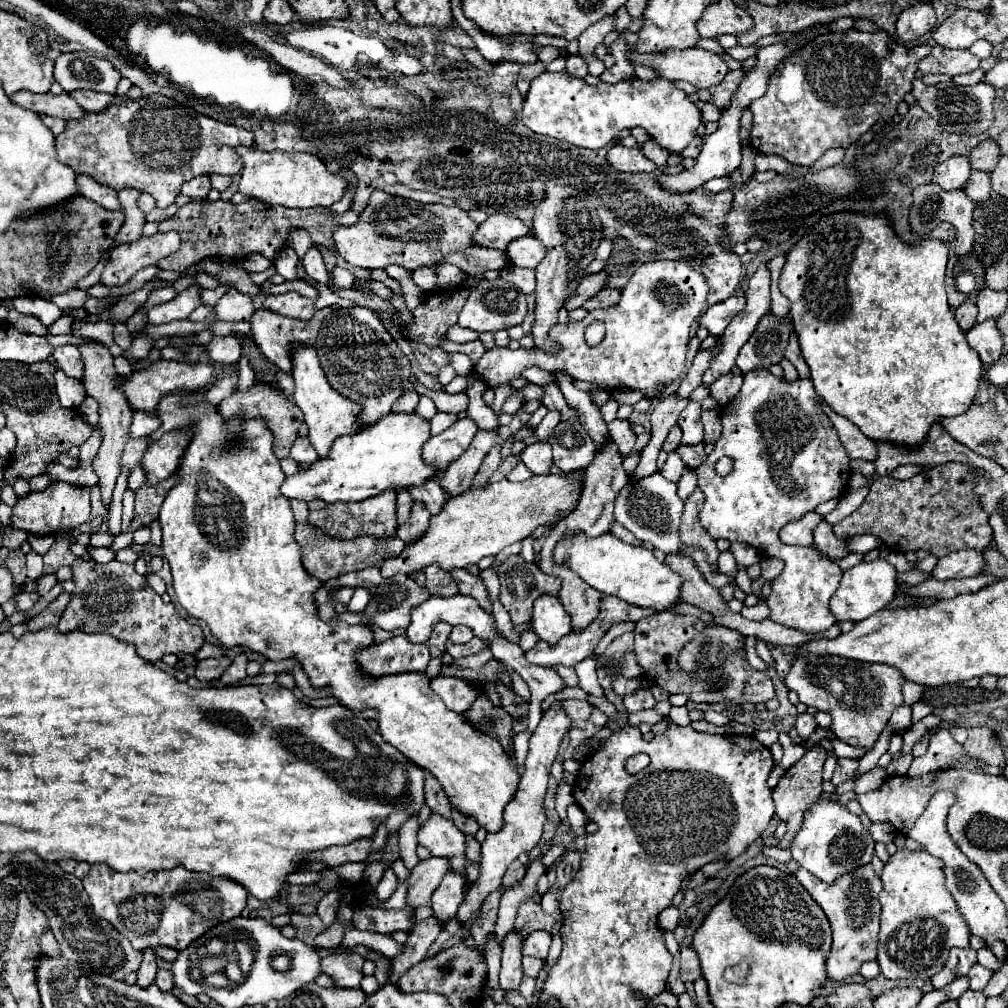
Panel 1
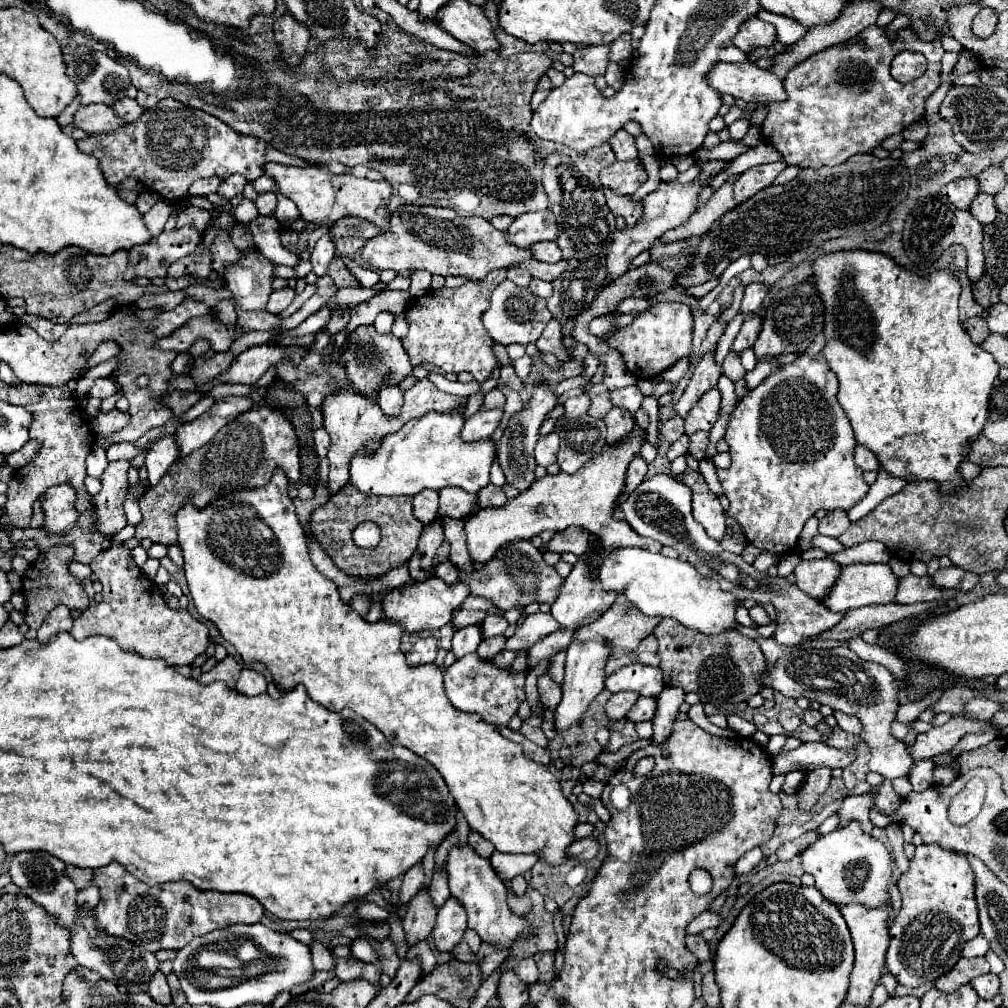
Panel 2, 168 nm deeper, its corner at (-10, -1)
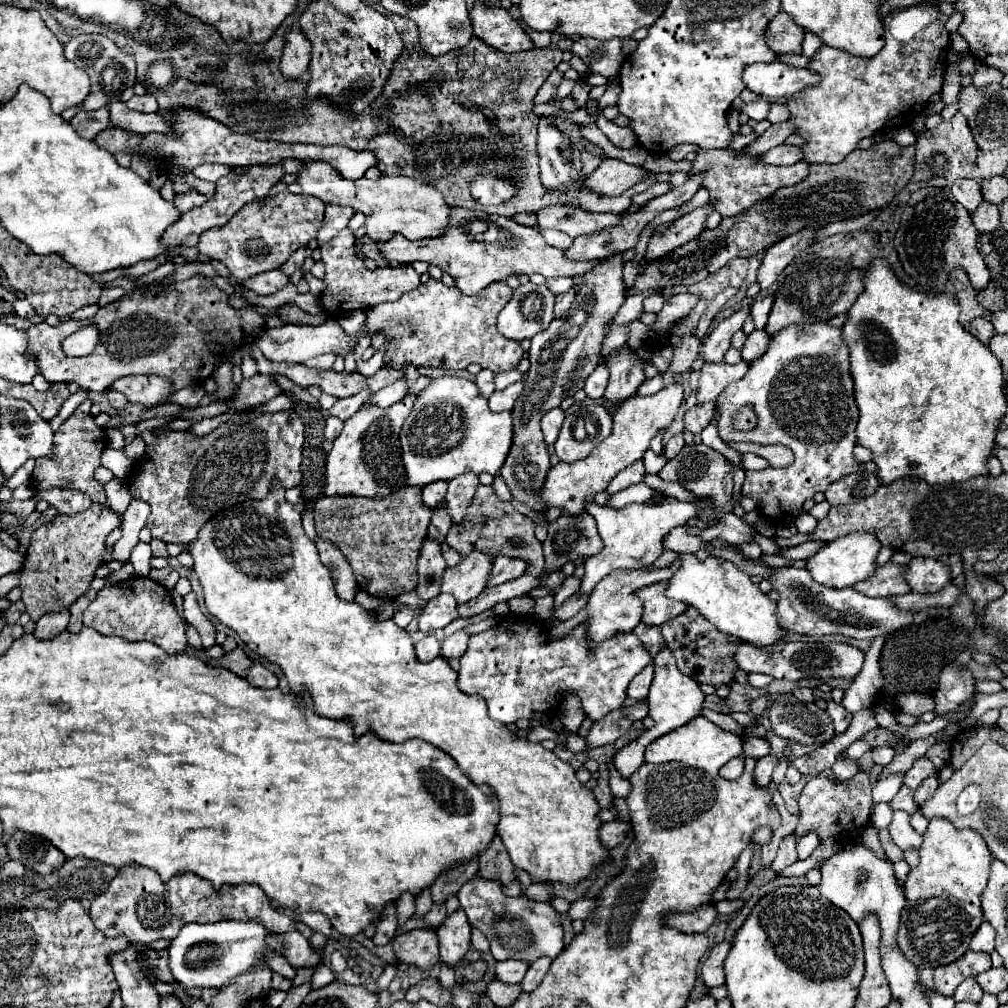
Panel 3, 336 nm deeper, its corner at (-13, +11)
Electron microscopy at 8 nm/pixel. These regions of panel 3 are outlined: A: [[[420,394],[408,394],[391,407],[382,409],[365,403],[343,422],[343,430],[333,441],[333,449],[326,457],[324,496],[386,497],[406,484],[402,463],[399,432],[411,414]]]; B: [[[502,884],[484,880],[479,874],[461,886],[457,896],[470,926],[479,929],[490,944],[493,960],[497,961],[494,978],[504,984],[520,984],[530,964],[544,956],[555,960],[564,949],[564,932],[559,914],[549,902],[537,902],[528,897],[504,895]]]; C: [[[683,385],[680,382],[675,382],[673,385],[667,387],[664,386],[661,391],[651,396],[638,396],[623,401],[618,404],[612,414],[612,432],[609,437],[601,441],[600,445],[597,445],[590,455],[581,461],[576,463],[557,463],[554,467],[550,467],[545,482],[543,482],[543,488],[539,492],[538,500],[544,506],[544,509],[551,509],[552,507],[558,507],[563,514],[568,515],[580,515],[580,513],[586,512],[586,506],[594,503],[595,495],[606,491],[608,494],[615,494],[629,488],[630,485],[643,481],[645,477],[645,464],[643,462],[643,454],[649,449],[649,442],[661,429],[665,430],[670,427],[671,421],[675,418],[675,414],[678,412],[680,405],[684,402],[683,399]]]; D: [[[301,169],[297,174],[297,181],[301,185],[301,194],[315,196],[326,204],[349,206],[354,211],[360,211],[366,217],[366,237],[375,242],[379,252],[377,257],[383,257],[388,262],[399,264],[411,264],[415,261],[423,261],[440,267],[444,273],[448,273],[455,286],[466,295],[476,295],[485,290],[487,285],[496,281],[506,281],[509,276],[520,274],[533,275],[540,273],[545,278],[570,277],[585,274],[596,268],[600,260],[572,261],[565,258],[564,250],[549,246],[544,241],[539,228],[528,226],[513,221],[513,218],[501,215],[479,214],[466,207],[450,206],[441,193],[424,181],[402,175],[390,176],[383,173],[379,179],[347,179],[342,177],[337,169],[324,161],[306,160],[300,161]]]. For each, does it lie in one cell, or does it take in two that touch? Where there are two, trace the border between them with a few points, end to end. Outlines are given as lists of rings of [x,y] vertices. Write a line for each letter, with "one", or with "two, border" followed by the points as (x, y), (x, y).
A: one
B: two, border (497, 962), (504, 959), (522, 959), (529, 964)
C: two, border (641, 459), (638, 458), (625, 466), (608, 483), (606, 490)
D: two, border (450, 206), (447, 227), (441, 235), (411, 240), (397, 232), (387, 240), (375, 242)

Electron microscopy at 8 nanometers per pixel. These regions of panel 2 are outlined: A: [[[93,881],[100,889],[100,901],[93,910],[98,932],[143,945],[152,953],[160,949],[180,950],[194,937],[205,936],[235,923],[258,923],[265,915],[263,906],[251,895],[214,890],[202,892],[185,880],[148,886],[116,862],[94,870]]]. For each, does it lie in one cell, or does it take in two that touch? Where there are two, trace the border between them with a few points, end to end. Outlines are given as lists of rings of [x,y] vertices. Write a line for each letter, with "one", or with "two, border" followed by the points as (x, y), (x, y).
A: one

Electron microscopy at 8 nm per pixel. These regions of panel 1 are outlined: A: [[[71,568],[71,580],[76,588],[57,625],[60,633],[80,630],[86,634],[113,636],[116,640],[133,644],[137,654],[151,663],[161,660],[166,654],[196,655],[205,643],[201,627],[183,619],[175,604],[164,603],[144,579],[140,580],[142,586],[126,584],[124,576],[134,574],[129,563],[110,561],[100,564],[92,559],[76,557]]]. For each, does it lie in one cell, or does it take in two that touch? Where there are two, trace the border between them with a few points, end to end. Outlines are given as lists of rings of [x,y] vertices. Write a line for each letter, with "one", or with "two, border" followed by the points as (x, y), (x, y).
A: one

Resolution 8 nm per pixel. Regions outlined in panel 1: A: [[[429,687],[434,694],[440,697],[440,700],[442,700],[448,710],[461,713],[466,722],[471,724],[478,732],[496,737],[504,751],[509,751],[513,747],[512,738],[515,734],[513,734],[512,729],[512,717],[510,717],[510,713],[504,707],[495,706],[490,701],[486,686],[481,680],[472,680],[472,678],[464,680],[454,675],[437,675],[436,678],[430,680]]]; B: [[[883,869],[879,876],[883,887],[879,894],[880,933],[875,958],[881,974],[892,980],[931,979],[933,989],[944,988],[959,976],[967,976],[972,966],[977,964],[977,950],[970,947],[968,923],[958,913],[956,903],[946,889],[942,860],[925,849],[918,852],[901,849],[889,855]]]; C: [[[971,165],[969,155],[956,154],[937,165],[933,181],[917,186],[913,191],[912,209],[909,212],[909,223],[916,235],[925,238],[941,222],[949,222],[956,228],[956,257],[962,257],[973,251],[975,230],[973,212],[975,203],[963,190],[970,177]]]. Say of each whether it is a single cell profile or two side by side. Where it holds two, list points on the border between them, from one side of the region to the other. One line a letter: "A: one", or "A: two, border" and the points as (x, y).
A: two, border (465, 680), (476, 695), (472, 703), (461, 713)
B: two, border (969, 947), (954, 947), (948, 953), (943, 965), (930, 978)
C: two, border (933, 181), (936, 181), (944, 189), (962, 188)

